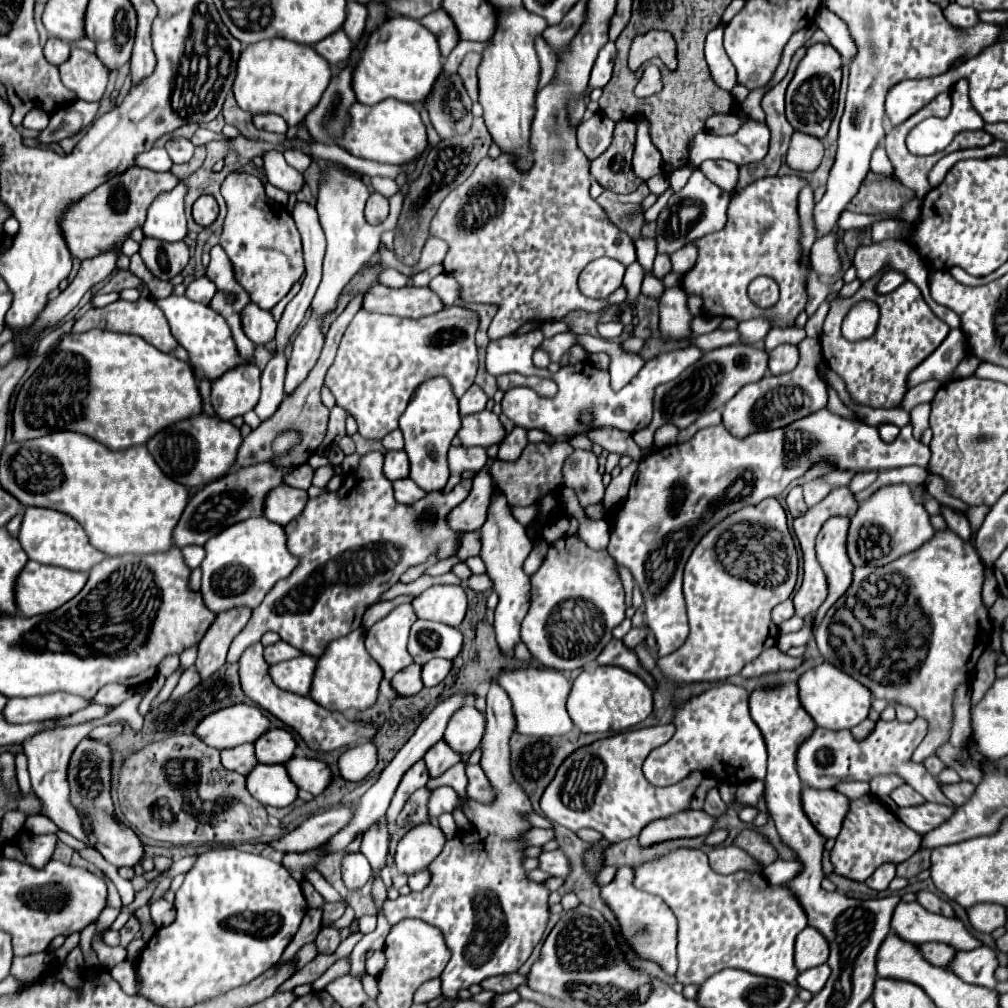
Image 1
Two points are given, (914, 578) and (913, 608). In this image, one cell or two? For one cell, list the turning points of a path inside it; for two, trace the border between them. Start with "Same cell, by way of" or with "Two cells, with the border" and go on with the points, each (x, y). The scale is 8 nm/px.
Same cell, by way of (911, 593)

